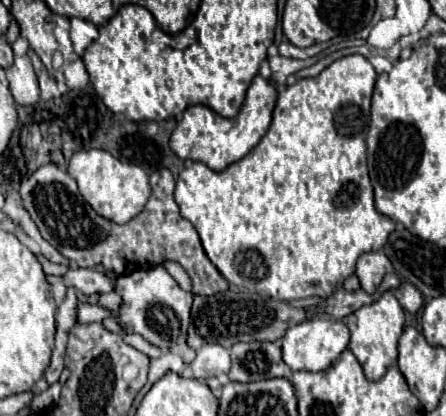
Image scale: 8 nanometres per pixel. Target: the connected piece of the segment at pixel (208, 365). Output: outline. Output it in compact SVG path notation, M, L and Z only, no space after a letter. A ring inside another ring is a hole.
M218 343L202 345L196 351L196 359L192 361L190 367L192 367L196 379L218 377L218 375L230 371L230 353L226 347L222 347Z

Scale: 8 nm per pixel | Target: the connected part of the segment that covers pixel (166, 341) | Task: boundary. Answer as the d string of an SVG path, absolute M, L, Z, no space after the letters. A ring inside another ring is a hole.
M164 267L140 269L136 273L118 277L116 291L122 295L120 321L130 333L142 335L146 341L160 349L170 349L174 345L186 343L186 329L190 323L192 293L178 287L172 275Z

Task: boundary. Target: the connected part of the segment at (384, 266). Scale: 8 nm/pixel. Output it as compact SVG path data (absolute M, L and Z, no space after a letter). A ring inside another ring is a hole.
M382 251L364 253L356 263L356 277L366 293L374 293L374 289L380 285L380 277L384 277L386 271L394 271L394 267L390 261L386 263L386 255Z

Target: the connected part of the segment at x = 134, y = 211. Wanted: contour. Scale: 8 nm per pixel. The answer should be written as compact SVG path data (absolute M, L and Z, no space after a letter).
M102 149L74 153L68 165L68 173L76 179L82 197L92 205L92 209L120 225L136 217L150 197L150 181L146 171L134 163L122 163Z

